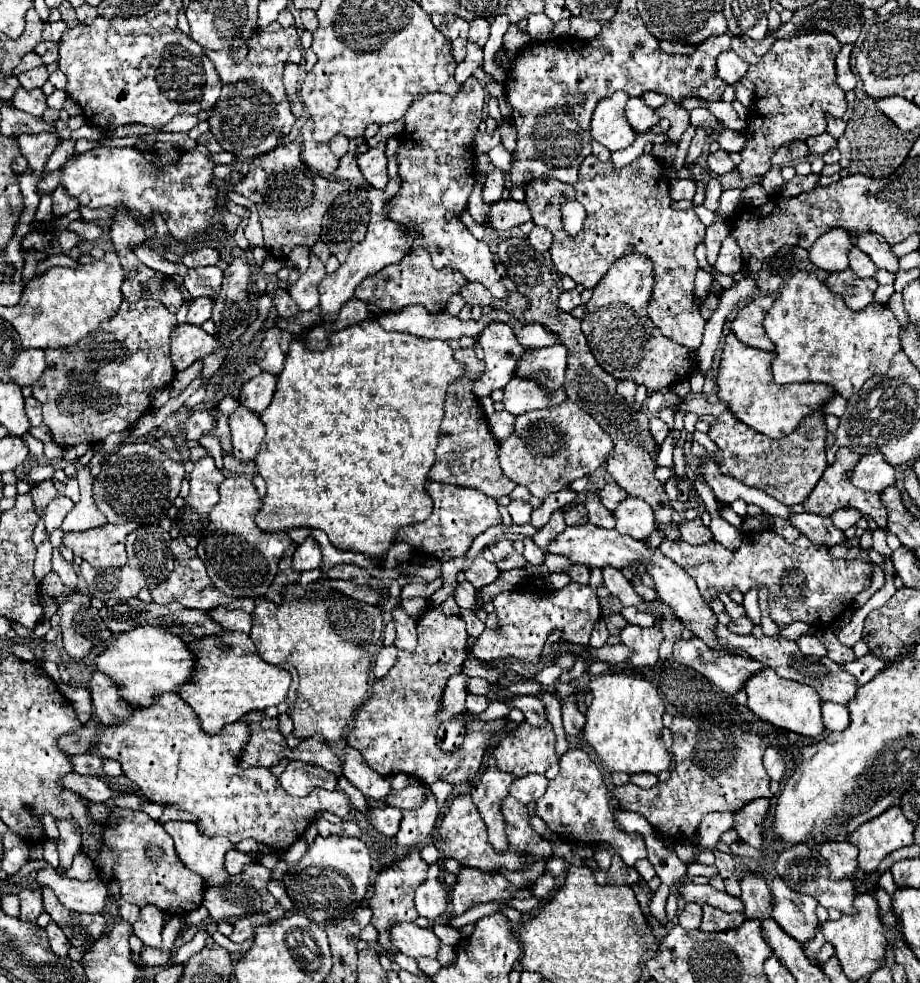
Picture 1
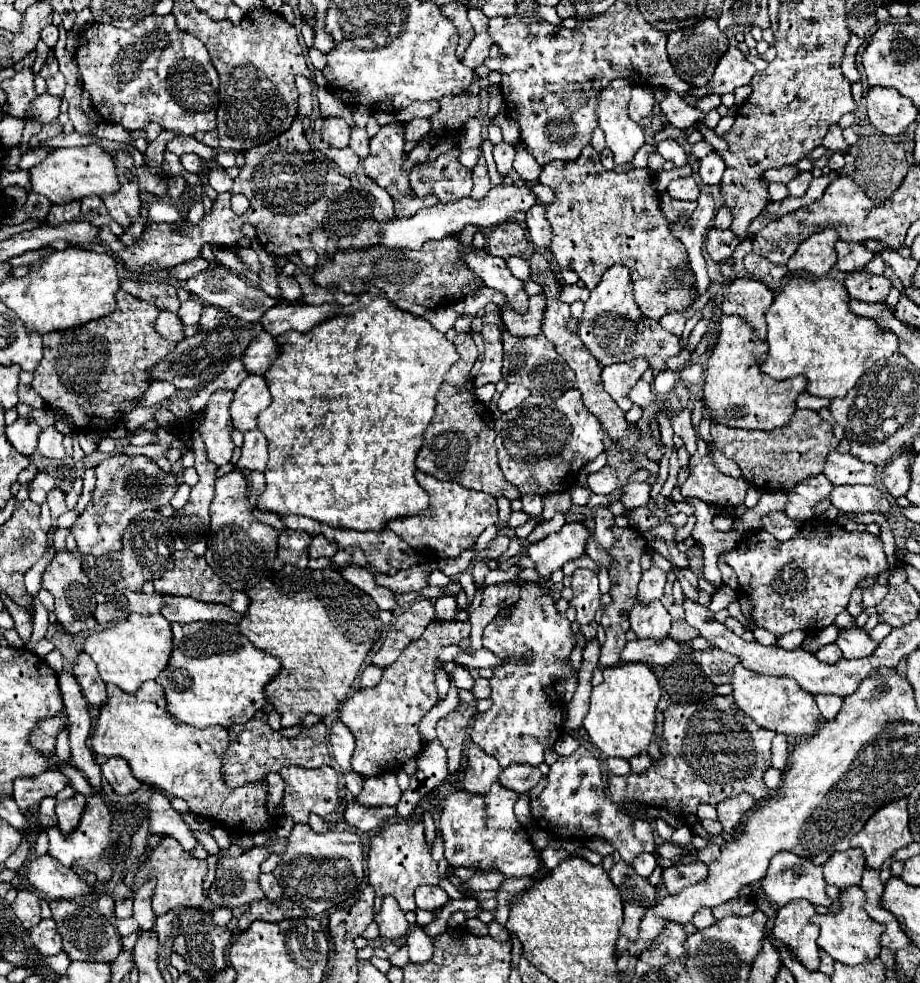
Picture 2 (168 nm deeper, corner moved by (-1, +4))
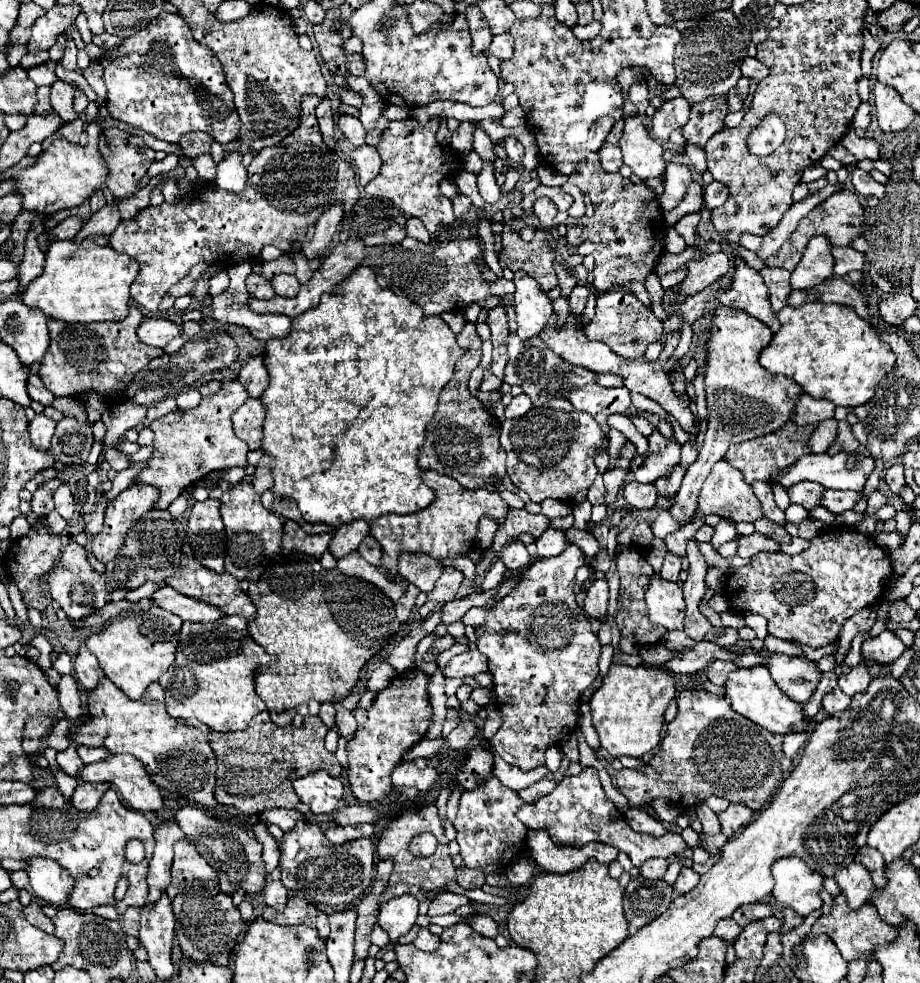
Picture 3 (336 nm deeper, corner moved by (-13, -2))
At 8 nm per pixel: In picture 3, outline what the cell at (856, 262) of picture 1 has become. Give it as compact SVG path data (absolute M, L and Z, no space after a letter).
M833 247L831 251L835 255L835 275L839 277L845 277L853 269L867 269L871 265L865 253L851 247Z

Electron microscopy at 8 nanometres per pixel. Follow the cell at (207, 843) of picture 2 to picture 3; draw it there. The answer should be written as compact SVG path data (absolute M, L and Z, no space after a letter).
M127 907L127 911L121 915L121 923L127 935L137 937L139 935L139 911L137 907Z

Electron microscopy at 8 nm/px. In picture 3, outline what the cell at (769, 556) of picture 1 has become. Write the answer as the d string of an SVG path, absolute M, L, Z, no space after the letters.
M829 527L799 555L753 555L749 565L727 578L725 589L736 613L749 607L767 619L769 635L817 649L833 643L849 617L881 597L889 575L891 559L869 535Z

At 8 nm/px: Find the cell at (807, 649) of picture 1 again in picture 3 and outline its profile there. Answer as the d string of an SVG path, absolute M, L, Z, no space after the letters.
M863 663L851 667L849 673L841 673L839 679L837 679L839 687L849 697L853 697L855 693L863 693L867 689L869 681L871 681L871 675L869 675L869 671L867 671L867 667Z

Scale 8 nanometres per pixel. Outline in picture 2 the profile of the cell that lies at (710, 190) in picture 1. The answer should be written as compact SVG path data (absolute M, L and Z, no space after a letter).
M723 205L719 211L717 211L717 215L715 215L715 219L713 219L713 227L719 227L719 229L727 229L731 225L731 211Z

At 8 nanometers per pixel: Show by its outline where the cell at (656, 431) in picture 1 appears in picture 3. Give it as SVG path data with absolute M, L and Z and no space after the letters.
M675 465L671 475L669 477L661 477L655 481L655 487L661 495L667 495L667 497L675 497L675 493L679 491L679 485L683 481L683 475L685 475L685 469L681 465Z

